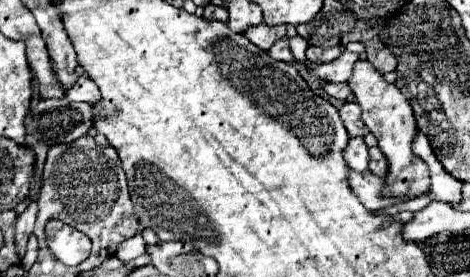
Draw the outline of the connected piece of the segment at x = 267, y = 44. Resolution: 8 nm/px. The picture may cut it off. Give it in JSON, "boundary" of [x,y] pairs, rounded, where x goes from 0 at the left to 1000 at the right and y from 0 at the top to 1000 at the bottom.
{"boundary":[[[557,87],[557,94],[540,94],[540,108],[528,108],[519,130],[523,130],[536,159],[545,159],[549,173],[574,181],[587,144],[596,144],[596,137],[609,130],[609,94],[583,94],[583,101],[579,101],[579,94]]]}

